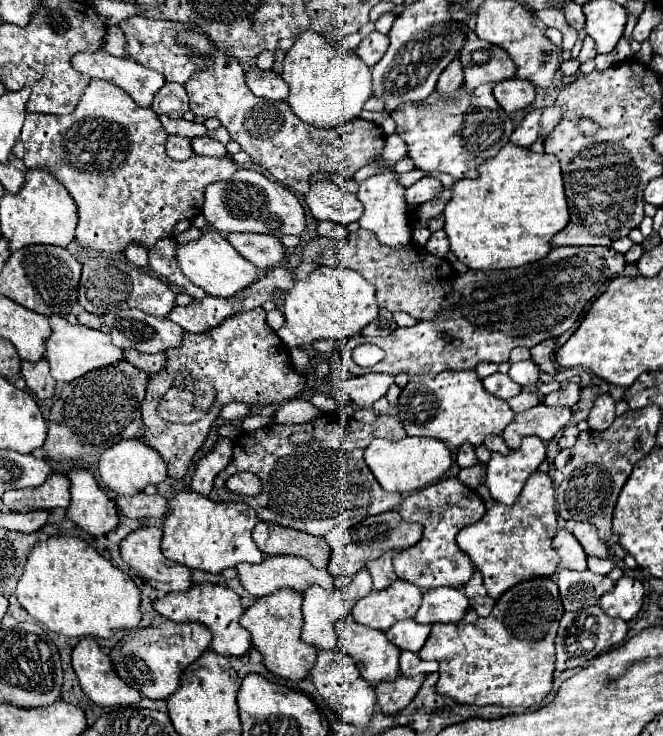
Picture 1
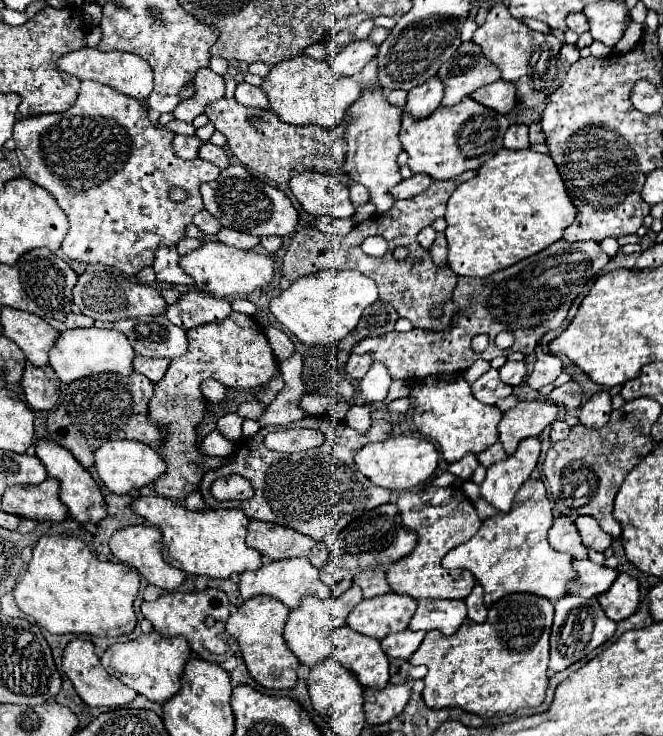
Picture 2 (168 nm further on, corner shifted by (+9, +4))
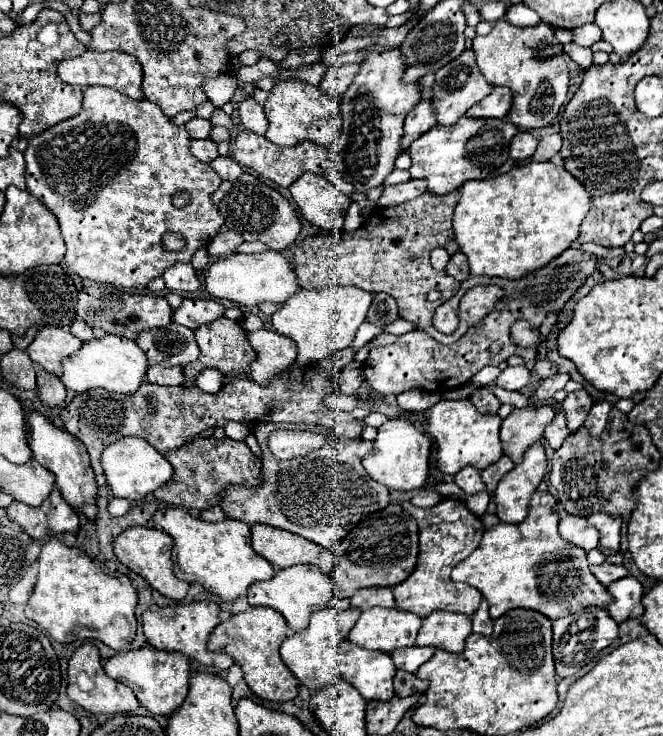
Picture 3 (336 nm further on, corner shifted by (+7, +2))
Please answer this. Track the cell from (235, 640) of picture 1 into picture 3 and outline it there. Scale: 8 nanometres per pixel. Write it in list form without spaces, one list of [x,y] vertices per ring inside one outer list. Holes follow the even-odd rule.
[[[191,602],[191,604],[163,606],[157,612],[147,610],[143,614],[143,632],[145,632],[147,642],[153,648],[159,648],[159,650],[179,650],[189,660],[199,662],[199,664],[191,664],[191,670],[221,674],[221,672],[225,672],[225,670],[229,670],[233,666],[233,658],[227,656],[227,654],[223,654],[223,652],[215,654],[215,652],[207,650],[209,634],[221,622],[219,620],[219,612],[221,612],[221,608],[215,602]]]

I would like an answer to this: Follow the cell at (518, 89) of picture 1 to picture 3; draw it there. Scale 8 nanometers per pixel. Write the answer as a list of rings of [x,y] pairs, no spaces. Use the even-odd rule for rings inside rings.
[[[495,86],[489,96],[467,110],[471,118],[505,118],[511,108],[511,90],[505,86]]]

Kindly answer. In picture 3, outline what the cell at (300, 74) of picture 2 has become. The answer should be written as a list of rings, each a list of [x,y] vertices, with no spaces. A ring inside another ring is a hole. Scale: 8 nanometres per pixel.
[[[297,78],[277,80],[269,92],[269,98],[263,104],[269,130],[267,140],[279,146],[295,146],[301,140],[313,140],[315,144],[331,144],[341,133],[341,108],[331,96],[321,92],[321,88],[307,84]]]

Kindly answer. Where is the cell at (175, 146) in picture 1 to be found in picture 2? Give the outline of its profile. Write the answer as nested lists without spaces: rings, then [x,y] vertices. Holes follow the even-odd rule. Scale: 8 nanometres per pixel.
[[[175,136],[173,150],[179,158],[193,160],[193,158],[197,158],[201,144],[203,144],[203,140],[199,140],[197,136]]]

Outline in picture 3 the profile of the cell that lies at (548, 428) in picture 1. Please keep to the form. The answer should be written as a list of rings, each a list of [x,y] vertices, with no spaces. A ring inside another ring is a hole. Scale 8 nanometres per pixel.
[[[551,406],[513,408],[513,412],[501,424],[503,454],[507,454],[515,464],[519,464],[525,450],[537,440],[541,440],[545,426],[553,418],[555,410]]]

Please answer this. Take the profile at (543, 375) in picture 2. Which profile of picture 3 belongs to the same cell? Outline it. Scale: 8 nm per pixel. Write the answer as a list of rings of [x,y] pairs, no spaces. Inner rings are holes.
[[[559,372],[559,374],[553,374],[553,376],[543,378],[543,380],[539,382],[537,390],[535,390],[537,402],[549,400],[557,390],[561,390],[561,388],[567,384],[567,380],[569,380],[569,374],[565,374],[565,372]]]

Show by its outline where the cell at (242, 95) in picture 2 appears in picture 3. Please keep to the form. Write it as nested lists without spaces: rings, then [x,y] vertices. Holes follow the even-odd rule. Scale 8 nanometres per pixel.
[[[247,96],[245,100],[239,102],[239,118],[241,118],[241,124],[255,132],[255,134],[265,134],[267,132],[267,116],[265,116],[265,110],[261,104],[257,104],[251,96]]]

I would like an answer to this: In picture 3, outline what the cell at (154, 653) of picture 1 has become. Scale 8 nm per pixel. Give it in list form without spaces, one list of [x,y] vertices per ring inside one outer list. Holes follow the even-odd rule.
[[[143,646],[127,652],[117,652],[105,660],[103,670],[109,678],[127,684],[135,692],[141,706],[155,716],[169,716],[175,712],[175,708],[181,706],[189,692],[189,660],[183,658],[181,652],[163,652]]]

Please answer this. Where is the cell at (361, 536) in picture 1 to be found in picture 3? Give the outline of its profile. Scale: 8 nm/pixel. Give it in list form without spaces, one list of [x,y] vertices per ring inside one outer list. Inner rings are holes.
[[[389,504],[387,508],[373,512],[363,518],[335,548],[337,564],[331,572],[333,582],[337,584],[335,596],[349,598],[355,590],[367,586],[395,586],[403,582],[415,568],[419,556],[419,532],[417,522],[399,506]]]

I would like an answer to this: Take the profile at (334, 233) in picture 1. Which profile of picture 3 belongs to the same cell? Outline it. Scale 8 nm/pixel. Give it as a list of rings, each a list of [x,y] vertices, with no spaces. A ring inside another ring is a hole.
[[[353,202],[351,206],[349,206],[349,210],[347,210],[347,214],[345,214],[345,226],[343,226],[343,230],[345,232],[355,232],[359,226],[361,226],[361,206],[357,204],[357,202]]]

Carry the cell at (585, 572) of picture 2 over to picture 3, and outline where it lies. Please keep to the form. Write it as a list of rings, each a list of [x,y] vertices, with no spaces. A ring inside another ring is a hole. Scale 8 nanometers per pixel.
[[[603,562],[603,564],[599,564],[599,566],[589,566],[589,570],[591,570],[591,574],[593,574],[603,586],[609,586],[611,582],[615,582],[615,580],[627,576],[627,570],[625,570],[623,566],[613,566],[613,564],[609,564],[609,562]]]

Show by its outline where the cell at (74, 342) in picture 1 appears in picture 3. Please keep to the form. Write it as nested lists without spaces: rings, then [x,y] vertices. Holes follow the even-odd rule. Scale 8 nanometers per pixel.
[[[105,334],[103,338],[93,338],[83,342],[83,346],[79,348],[79,352],[75,352],[75,356],[67,356],[67,360],[63,360],[61,380],[65,388],[73,392],[105,388],[119,394],[133,394],[145,380],[147,366],[149,366],[147,356],[137,346],[135,340],[127,340],[115,334]]]

